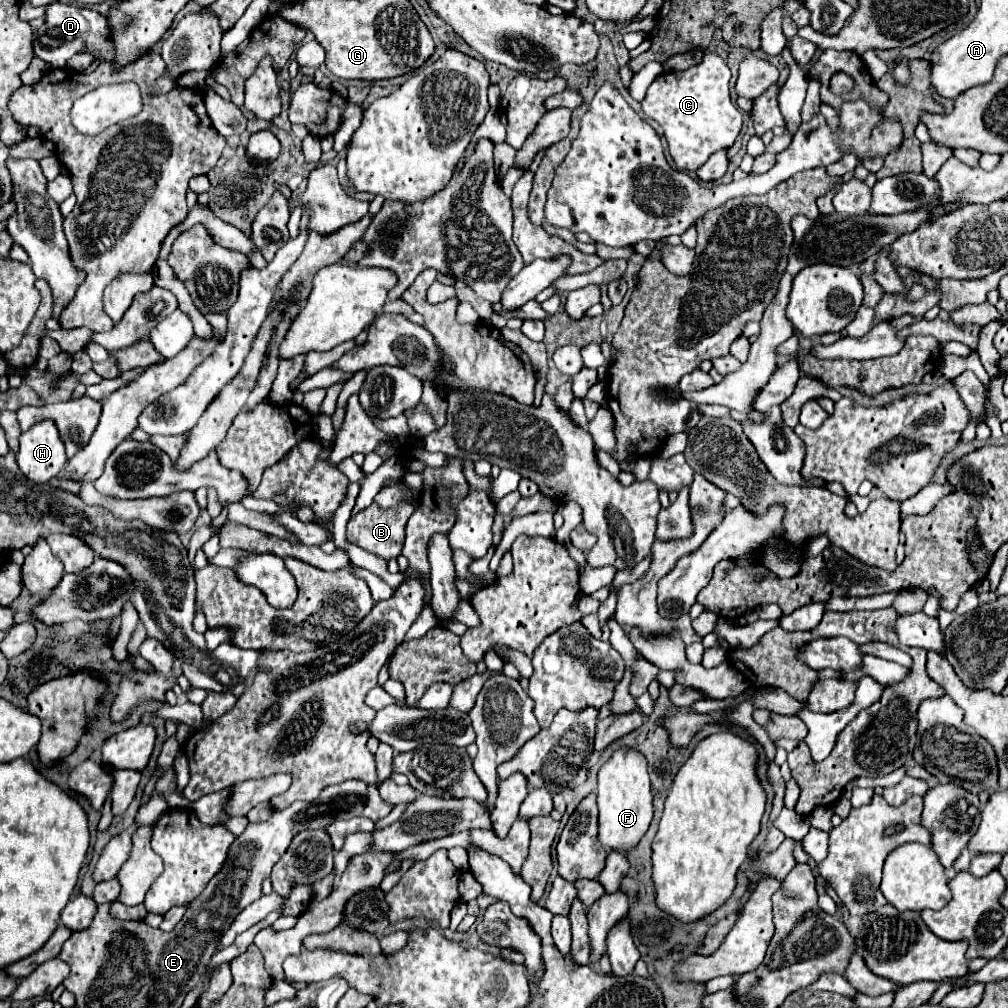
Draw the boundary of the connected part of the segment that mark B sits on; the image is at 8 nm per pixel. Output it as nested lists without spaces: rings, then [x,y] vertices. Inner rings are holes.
[[[370,504],[348,522],[348,540],[366,552],[390,560],[400,556],[404,546],[404,528],[414,512],[414,506],[404,506],[398,512],[382,510]]]

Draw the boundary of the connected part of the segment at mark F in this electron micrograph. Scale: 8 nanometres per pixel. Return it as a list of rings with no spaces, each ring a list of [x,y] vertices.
[[[618,748],[610,760],[598,770],[598,838],[606,850],[630,850],[646,834],[652,820],[652,790],[648,778],[648,762],[632,748]]]

